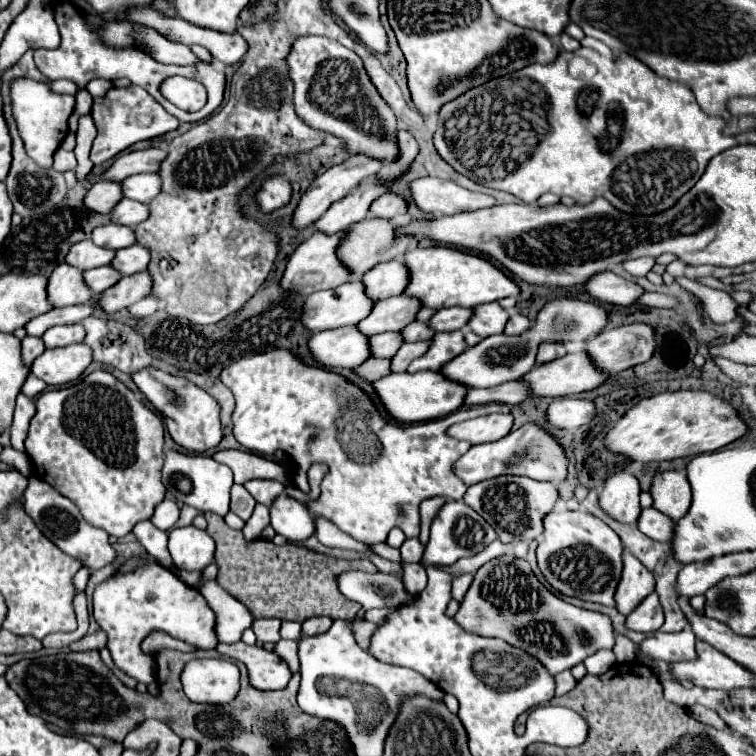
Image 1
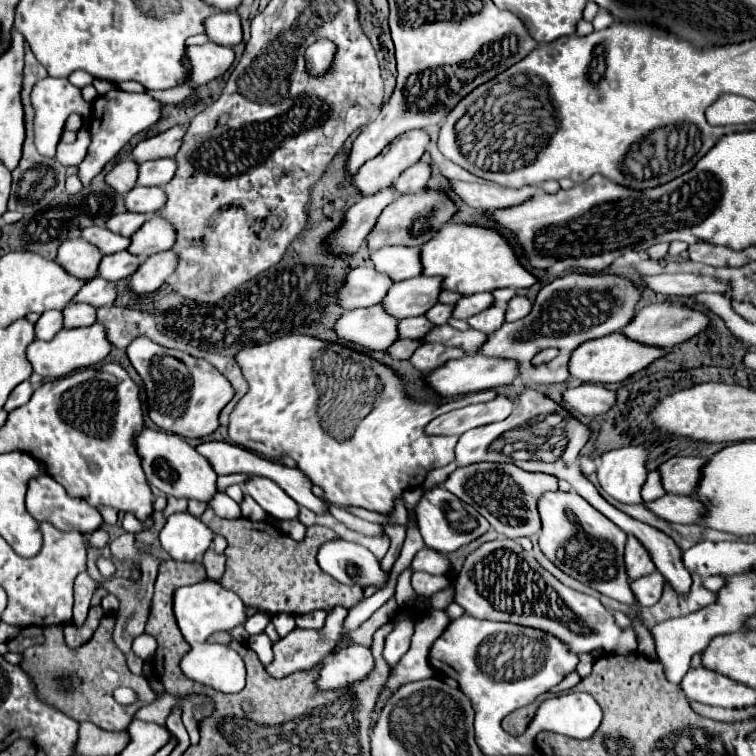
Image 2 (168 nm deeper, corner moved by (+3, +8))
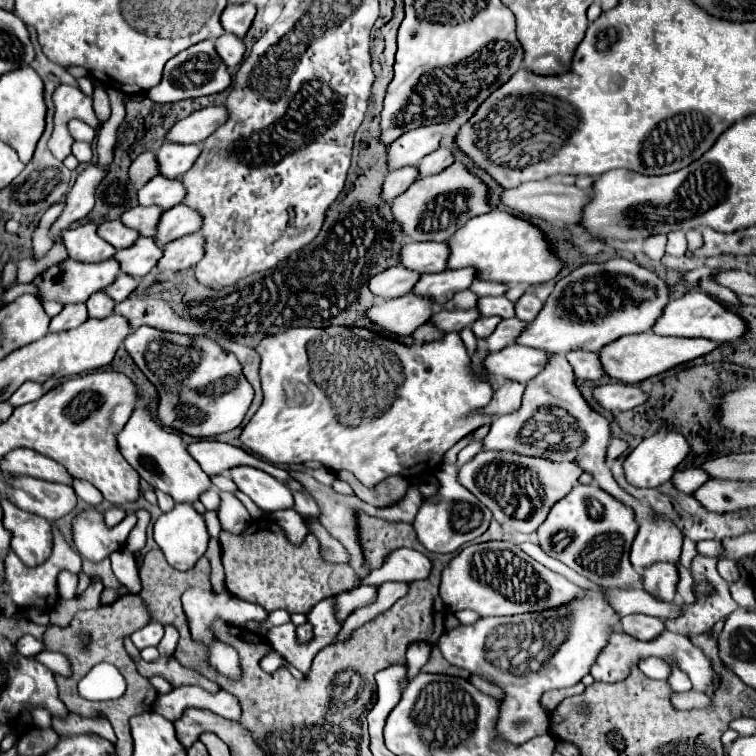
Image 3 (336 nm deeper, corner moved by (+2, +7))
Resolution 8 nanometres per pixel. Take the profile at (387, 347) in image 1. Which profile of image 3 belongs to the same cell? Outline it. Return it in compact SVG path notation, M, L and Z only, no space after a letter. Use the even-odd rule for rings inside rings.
M467 308L467 310L439 310L433 314L429 322L433 322L437 328L443 332L461 332L463 328L471 326L481 314L477 308Z

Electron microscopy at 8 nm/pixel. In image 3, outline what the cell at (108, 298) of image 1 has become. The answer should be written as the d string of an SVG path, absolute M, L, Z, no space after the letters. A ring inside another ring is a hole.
M195 232L167 244L165 254L157 266L173 272L187 270L193 268L201 260L201 256L205 256L205 238L199 232Z

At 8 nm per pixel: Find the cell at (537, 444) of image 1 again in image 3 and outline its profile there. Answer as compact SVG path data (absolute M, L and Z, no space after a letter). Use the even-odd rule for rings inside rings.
M551 354L549 364L541 374L537 374L533 380L527 382L527 390L523 396L523 404L519 410L511 414L497 416L491 422L491 430L487 438L483 438L485 450L513 450L525 456L541 456L549 460L573 460L577 462L585 472L595 476L595 484L601 486L605 492L621 500L623 504L631 506L635 510L637 520L641 522L647 518L651 508L641 504L637 498L629 496L625 490L619 488L619 484L613 480L609 466L605 464L607 446L609 446L611 430L607 418L603 418L599 412L595 412L587 400L581 396L573 368L561 354Z

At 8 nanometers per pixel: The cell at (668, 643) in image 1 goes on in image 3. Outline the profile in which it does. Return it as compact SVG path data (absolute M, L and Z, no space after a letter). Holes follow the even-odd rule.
M671 666L673 668L673 674L669 678L669 686L675 690L675 692L689 692L691 690L691 682L689 678L677 668L677 666Z

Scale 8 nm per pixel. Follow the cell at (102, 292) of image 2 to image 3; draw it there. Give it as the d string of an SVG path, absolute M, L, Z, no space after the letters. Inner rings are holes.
M119 274L117 280L115 280L109 288L105 288L105 292L107 292L115 302L121 302L121 300L125 300L135 288L137 288L137 280L135 280L133 276L129 276L129 274Z

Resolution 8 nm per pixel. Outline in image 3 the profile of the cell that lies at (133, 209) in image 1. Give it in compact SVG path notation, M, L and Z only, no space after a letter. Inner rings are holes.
M155 176L139 190L139 204L143 206L163 206L173 208L185 200L185 186L181 186L181 180L169 180L165 176Z

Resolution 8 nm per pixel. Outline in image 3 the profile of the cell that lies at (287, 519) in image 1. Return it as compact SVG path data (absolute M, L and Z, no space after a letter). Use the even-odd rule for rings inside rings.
M235 466L229 472L237 488L245 492L263 512L293 508L293 492L285 486L285 482L277 482L271 474L251 466Z

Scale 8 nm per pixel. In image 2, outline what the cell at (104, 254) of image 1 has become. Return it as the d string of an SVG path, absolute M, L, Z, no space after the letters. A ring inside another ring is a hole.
M86 227L82 231L80 239L88 241L88 243L94 243L102 251L102 255L112 255L116 251L124 251L130 245L128 237L116 235L116 233L108 231L106 227Z

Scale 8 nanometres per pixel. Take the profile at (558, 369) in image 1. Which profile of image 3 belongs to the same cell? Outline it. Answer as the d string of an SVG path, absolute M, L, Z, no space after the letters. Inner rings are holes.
M643 332L643 334L623 336L623 338L615 340L613 344L607 344L599 354L601 354L601 362L603 362L607 376L627 382L627 384L637 384L645 378L651 378L669 368L675 368L683 362L705 356L711 350L715 350L717 346L719 346L717 342L705 340L705 338L675 338L675 336L665 338L665 336L657 336L655 332Z

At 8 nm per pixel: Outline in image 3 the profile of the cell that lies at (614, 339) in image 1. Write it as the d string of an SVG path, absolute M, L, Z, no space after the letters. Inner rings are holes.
M693 290L693 292L687 292L685 296L667 304L663 316L655 322L653 332L661 334L661 336L709 338L709 340L715 340L715 342L729 342L729 340L735 340L735 338L743 336L747 332L747 324L741 316L737 316L735 312L725 308L721 302L713 300L707 292Z

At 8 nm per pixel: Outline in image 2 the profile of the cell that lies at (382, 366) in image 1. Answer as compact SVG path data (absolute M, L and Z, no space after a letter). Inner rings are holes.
M398 339L396 343L392 343L392 347L388 347L388 355L392 359L398 359L398 361L404 361L404 359L410 359L410 355L420 347L422 343L418 339Z

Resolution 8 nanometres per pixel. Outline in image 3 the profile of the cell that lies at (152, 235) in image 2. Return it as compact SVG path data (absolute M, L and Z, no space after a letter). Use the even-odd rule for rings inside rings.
M177 204L163 212L159 226L157 226L157 238L155 242L159 246L169 244L171 240L177 240L179 236L193 234L201 228L201 214L187 204Z

